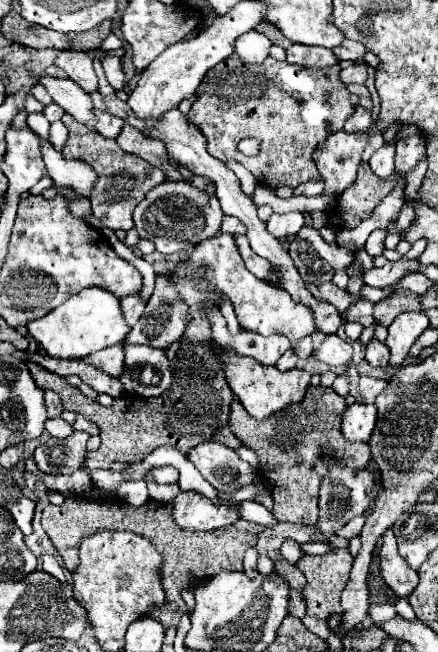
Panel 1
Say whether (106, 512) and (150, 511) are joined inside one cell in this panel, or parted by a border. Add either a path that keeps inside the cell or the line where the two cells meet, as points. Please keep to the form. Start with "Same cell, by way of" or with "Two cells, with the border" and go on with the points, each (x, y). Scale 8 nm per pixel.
Same cell, by way of (131, 514)

